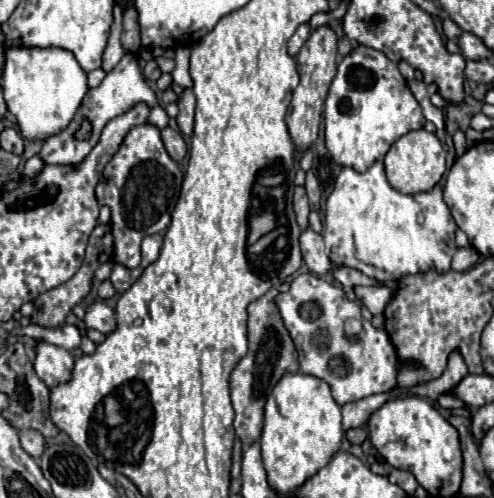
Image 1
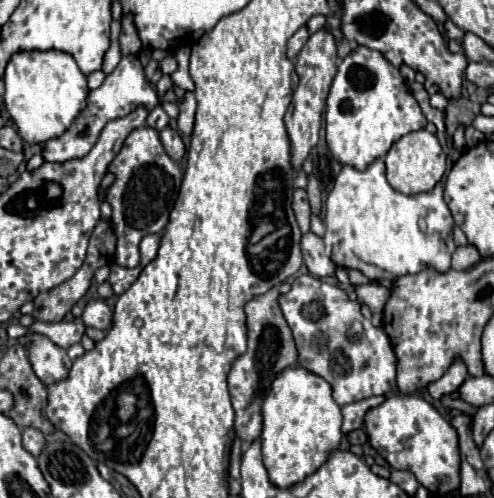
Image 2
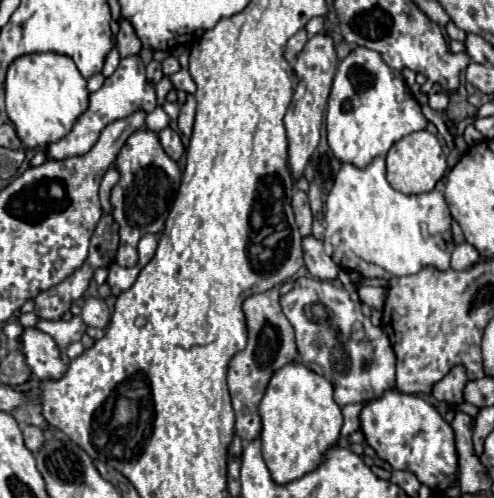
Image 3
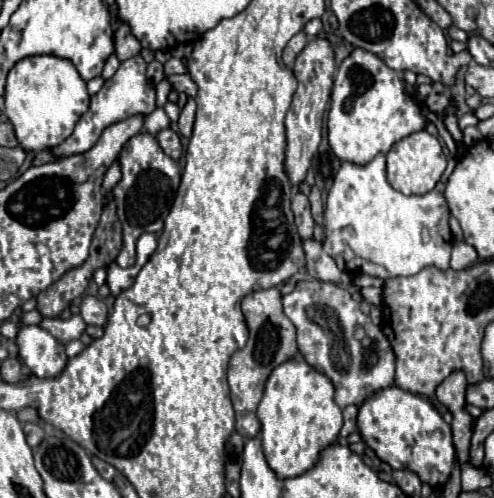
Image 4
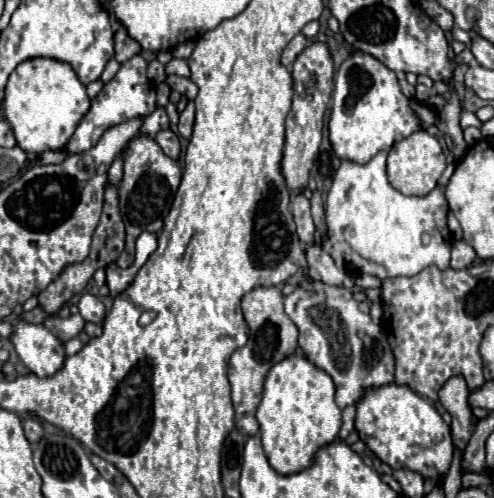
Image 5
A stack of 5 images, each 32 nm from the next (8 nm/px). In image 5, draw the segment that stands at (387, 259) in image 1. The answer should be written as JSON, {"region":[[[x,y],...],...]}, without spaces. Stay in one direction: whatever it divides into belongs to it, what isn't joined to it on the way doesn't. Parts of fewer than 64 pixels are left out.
{"region":[[[378,152],[368,164],[356,164],[344,160],[333,177],[332,188],[326,202],[326,240],[322,248],[326,252],[358,252],[362,258],[382,264],[388,276],[414,276],[426,266],[438,266],[446,270],[450,266],[452,234],[446,224],[448,202],[444,198],[444,186],[436,186],[426,196],[404,196],[394,190],[386,176],[386,152]]]}

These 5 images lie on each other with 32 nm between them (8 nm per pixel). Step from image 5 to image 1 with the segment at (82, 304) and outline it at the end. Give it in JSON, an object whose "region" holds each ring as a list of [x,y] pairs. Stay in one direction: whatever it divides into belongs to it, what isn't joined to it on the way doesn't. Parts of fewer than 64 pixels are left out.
{"region":[[[96,302],[86,310],[84,322],[88,328],[94,328],[102,334],[110,334],[116,330],[116,314],[104,302]]]}

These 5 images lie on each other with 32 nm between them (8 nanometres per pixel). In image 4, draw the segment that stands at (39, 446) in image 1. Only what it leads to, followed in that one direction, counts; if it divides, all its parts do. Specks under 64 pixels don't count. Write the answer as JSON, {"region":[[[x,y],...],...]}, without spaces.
{"region":[[[24,424],[24,434],[26,434],[26,442],[30,448],[36,448],[40,440],[44,438],[44,430],[36,424]]]}

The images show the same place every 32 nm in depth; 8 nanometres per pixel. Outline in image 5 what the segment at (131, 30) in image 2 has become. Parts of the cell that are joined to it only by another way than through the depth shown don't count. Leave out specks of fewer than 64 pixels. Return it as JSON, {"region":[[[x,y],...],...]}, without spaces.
{"region":[[[120,26],[120,30],[114,36],[114,46],[116,46],[116,60],[122,64],[124,60],[130,60],[140,52],[140,44],[128,36],[128,30]]]}

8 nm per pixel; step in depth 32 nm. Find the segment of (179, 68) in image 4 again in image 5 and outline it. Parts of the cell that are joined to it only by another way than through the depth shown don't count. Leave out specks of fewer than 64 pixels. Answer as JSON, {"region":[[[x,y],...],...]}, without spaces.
{"region":[[[172,58],[172,60],[166,64],[166,74],[188,76],[188,74],[190,74],[190,68],[188,68],[186,60],[180,60],[180,58]]]}

